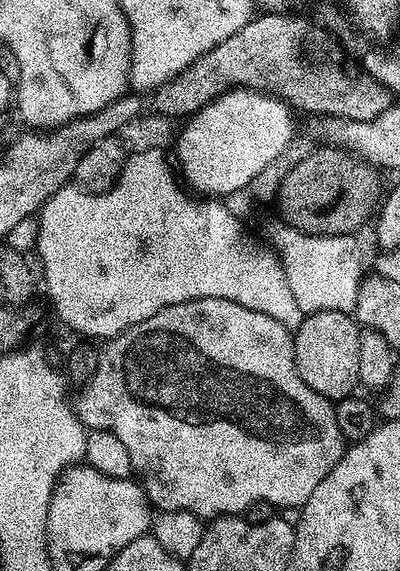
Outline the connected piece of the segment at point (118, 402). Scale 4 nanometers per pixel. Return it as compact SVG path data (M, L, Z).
M197 298L181 302L177 306L165 306L165 310L157 310L153 318L145 318L145 322L106 341L104 348L99 352L96 374L78 393L80 396L77 415L84 428L90 431L105 430L109 434L117 434L117 439L125 445L125 450L129 450L132 473L137 477L152 509L159 512L188 512L204 522L210 522L220 516L246 513L249 506L262 500L275 505L279 510L300 509L309 494L317 490L325 474L329 474L329 470L337 466L344 454L345 441L341 430L337 430L335 404L317 394L317 390L309 390L309 386L305 386L297 370L293 332L286 329L281 322L258 313L257 310L238 305L237 302L226 301L225 298Z

